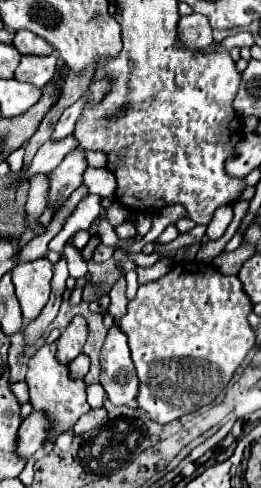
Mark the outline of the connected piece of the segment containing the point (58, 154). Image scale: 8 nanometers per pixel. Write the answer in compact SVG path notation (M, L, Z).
M74 133L64 137L64 139L56 139L56 141L46 141L36 157L32 159L32 165L28 167L28 171L24 173L24 177L28 179L34 173L50 173L54 171L54 167L58 167L58 163L78 147L78 139L74 139Z

